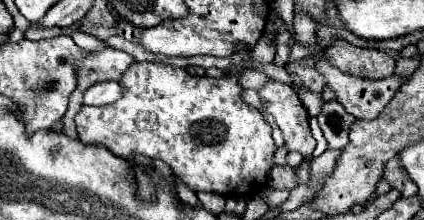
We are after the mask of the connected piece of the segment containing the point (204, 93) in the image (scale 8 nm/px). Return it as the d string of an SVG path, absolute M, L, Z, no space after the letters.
M134 62L120 80L120 84L126 88L122 100L106 106L82 106L82 110L76 114L78 138L84 144L102 144L112 150L112 154L126 160L132 154L160 158L194 192L216 192L240 198L254 196L268 186L266 182L274 166L276 144L272 140L272 128L262 114L240 98L242 86L238 78L244 70L244 66L232 66L224 70L222 78L198 78L190 76L184 68L156 62Z

